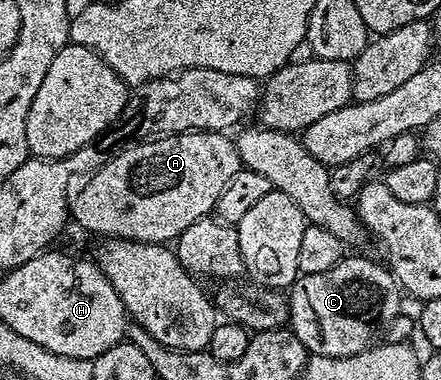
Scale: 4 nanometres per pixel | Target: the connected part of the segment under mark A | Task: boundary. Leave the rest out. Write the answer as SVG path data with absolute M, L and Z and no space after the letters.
M193 132L165 134L151 140L140 140L121 154L113 153L102 168L87 179L80 191L75 191L70 202L70 214L84 230L109 238L128 238L132 242L168 244L179 238L190 224L209 217L216 209L218 196L234 180L242 168L236 143L224 132Z

